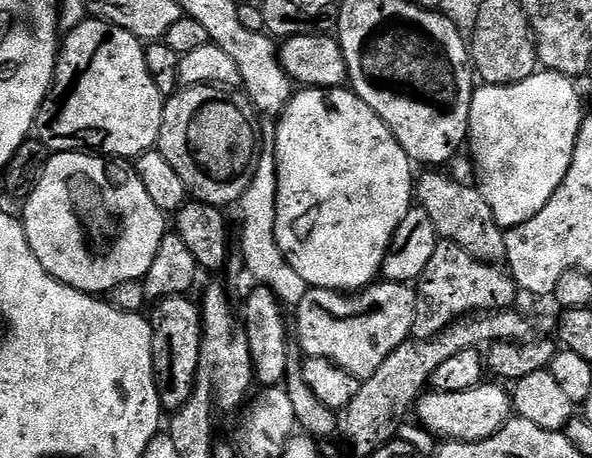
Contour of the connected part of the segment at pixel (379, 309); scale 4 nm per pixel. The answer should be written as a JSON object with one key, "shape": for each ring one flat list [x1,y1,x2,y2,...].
{"shape":[[378,280,364,290,342,292,339,290,318,290,310,288,307,296,299,300,295,307,297,326,295,322,295,342,301,345,300,353,305,358,326,358,339,368,351,372,362,380,375,376,379,372,379,364,399,348,399,344,410,341,415,312,417,311,417,291,408,282,387,282]]}

